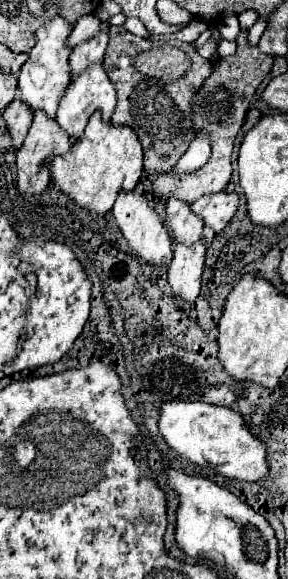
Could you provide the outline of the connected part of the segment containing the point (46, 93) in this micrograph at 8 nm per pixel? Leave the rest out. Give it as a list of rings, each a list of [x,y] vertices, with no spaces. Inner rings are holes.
[[[51,18],[43,28],[37,32],[37,44],[31,48],[27,62],[19,72],[19,98],[25,102],[33,112],[43,110],[49,118],[55,118],[57,106],[69,86],[69,54],[71,50],[65,46],[67,36],[71,34],[71,26],[65,18]]]

